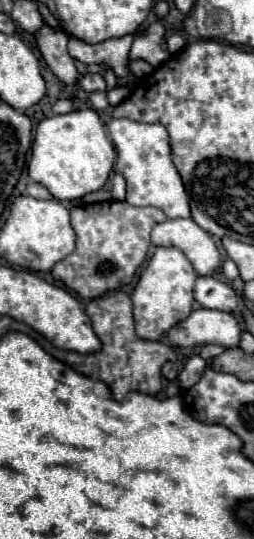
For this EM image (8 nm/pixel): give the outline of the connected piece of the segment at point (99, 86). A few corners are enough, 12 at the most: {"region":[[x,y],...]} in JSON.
{"region":[[99,72],[85,74],[79,84],[91,92],[105,92],[105,78]]}

